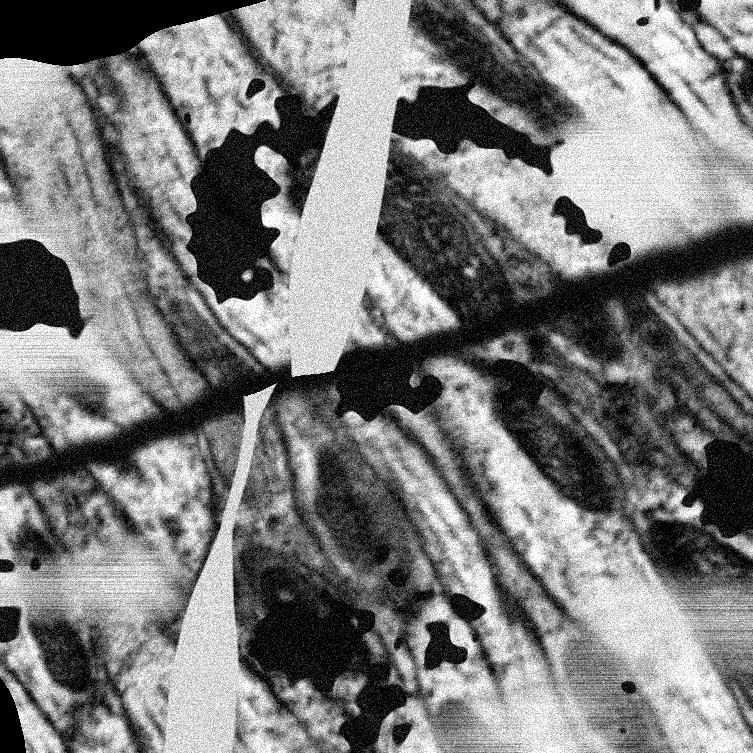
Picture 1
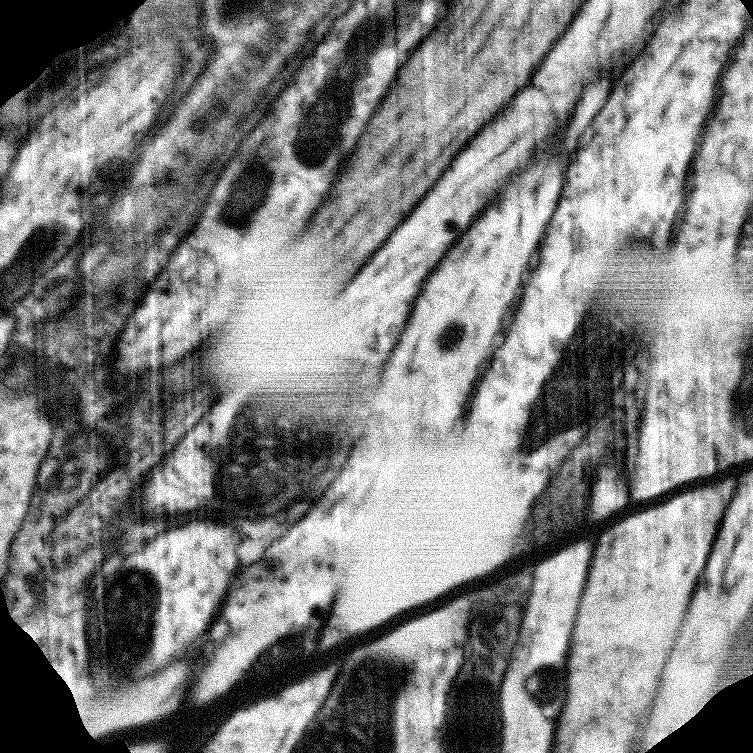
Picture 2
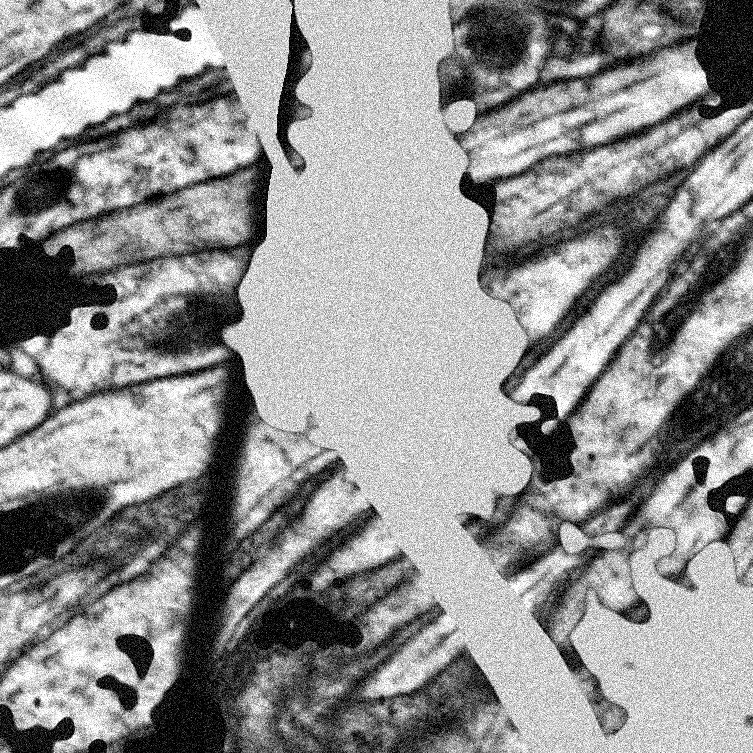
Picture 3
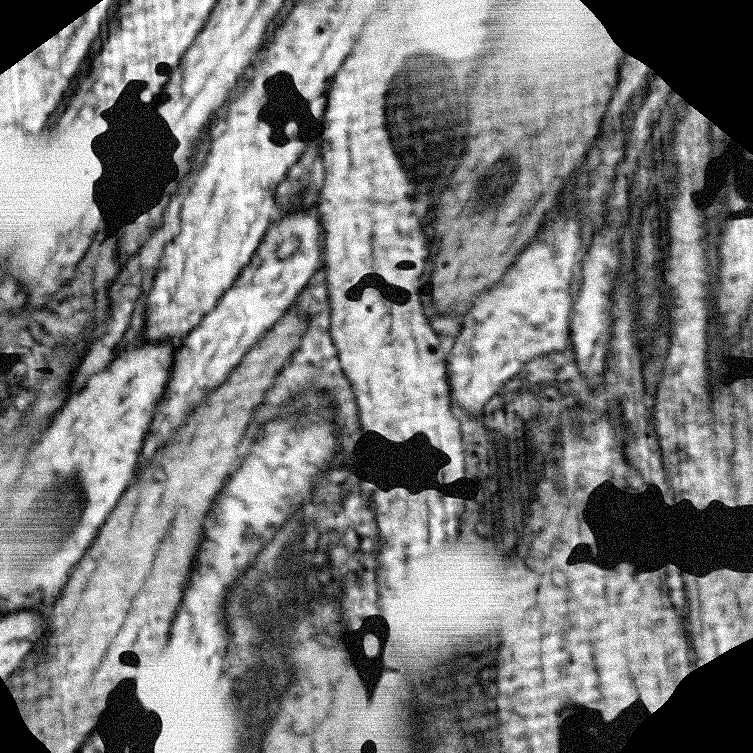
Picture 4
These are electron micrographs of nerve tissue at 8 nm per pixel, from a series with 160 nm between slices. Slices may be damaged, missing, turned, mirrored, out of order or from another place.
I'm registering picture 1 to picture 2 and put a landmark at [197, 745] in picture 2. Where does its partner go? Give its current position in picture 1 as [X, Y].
[674, 751]

